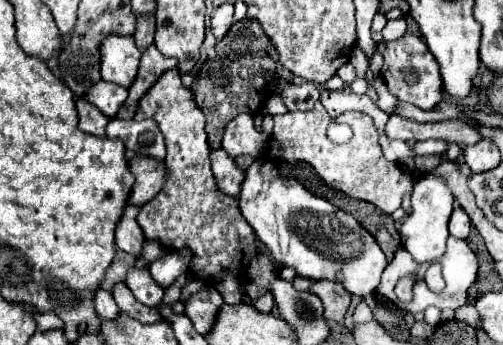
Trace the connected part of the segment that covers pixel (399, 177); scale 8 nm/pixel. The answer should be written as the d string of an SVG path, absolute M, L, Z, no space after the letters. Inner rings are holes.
M318 102L310 112L288 112L274 116L272 120L274 130L266 148L266 156L270 160L274 158L288 164L304 162L316 170L326 186L344 192L350 198L370 202L386 214L392 214L396 208L400 208L402 196L410 194L414 182L418 182L414 176L404 176L396 162L388 162L382 156L378 132L372 124L372 118L362 112L346 112L332 118ZM330 122L348 124L352 128L352 138L346 144L332 144L326 136L326 128Z

